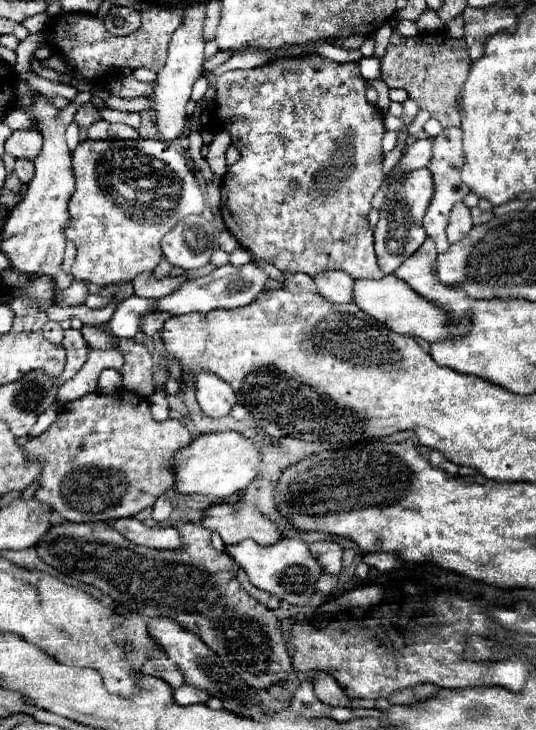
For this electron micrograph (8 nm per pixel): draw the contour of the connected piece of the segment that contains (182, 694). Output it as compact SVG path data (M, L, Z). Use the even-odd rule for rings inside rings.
M183 685L183 687L177 687L173 691L175 695L175 701L179 705L193 705L193 703L205 703L211 695L209 693L203 693L201 689L195 689L195 687L189 687L189 685Z

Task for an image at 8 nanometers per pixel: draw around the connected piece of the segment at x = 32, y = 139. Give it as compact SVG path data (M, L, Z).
M35 129L29 131L13 131L5 143L5 151L11 153L15 159L35 159L41 149L41 135Z

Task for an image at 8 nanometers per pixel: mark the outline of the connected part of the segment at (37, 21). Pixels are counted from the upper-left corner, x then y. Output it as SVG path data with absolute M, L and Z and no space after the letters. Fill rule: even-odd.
M41 13L41 15L33 15L33 17L25 19L21 25L23 25L29 33L43 33L43 31L45 31L45 25L47 25L47 19L49 19L49 15L47 15L47 13Z

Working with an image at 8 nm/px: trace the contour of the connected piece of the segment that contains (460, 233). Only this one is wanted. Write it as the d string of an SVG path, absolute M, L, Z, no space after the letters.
M455 203L449 215L449 225L447 225L447 237L449 243L457 243L459 239L463 239L469 231L471 231L473 223L471 223L471 213L467 209L465 203Z

